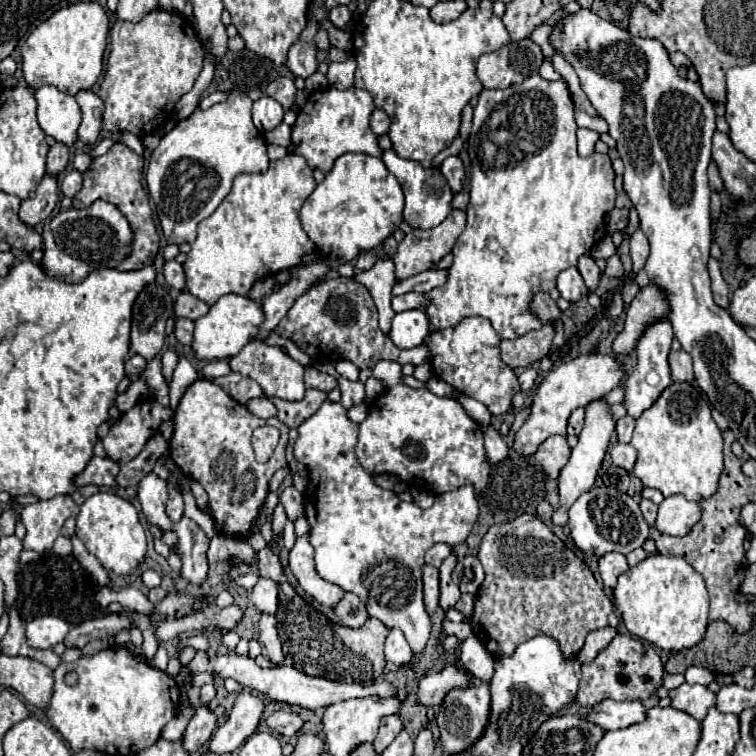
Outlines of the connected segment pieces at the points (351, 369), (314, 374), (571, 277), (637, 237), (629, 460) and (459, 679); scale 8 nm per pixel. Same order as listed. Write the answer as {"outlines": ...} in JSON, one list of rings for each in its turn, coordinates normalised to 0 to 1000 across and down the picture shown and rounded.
{"outlines":[[[[450,475],[450,478],[443,480],[443,488],[451,497],[459,500],[460,503],[474,503],[476,489],[463,478]]],[[[407,485],[405,488],[405,496],[402,496],[402,507],[405,512],[415,512],[415,515],[423,515],[423,517],[439,517],[444,512],[444,501],[434,493],[426,493],[415,485]]],[[[754,353],[738,364],[738,385],[757,403],[762,403],[772,390],[778,390],[778,382],[770,372],[770,364],[765,361],[762,353]]],[[[844,303],[836,313],[833,313],[833,340],[836,340],[836,348],[839,348],[839,353],[836,353],[836,358],[839,361],[844,361],[847,356],[852,356],[852,348],[854,348],[854,343],[857,343],[857,316],[854,316],[854,311]]],[[[815,586],[815,589],[810,589],[807,602],[810,602],[812,615],[817,615],[817,618],[828,620],[831,626],[839,620],[839,612],[841,612],[841,594],[839,594],[836,589]]],[[[590,880],[582,888],[566,890],[553,909],[553,930],[558,933],[582,933],[587,919],[598,911],[616,911],[622,906],[622,893],[606,888],[603,880]]]]}

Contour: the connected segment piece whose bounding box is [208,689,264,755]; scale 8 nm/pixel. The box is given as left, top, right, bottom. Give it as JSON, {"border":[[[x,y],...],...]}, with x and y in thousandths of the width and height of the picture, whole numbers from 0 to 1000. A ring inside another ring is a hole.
{"border":[[[320,911],[312,922],[307,943],[283,967],[275,983],[275,993],[296,999],[315,991],[325,980],[325,975],[331,975],[339,967],[347,940],[349,940],[347,925],[331,911]]]}

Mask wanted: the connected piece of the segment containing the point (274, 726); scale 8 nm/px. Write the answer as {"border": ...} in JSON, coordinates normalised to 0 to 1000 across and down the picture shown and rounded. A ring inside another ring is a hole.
{"border":[[[365,940],[352,951],[352,959],[360,970],[365,972],[376,972],[376,975],[386,975],[389,970],[394,970],[402,959],[399,948],[394,943],[384,943],[384,940]]]}

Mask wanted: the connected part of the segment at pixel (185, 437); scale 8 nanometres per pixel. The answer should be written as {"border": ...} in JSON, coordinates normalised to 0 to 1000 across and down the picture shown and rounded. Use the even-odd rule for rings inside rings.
{"border":[[[262,501],[246,515],[230,546],[225,604],[246,631],[259,634],[272,647],[288,705],[307,713],[328,713],[333,705],[333,692],[352,663],[357,631],[378,615],[378,586],[381,565],[370,560],[368,552],[344,554],[280,504]],[[344,562],[362,562],[373,578],[354,612],[341,612],[336,607],[336,594],[331,586],[333,570]]]}

